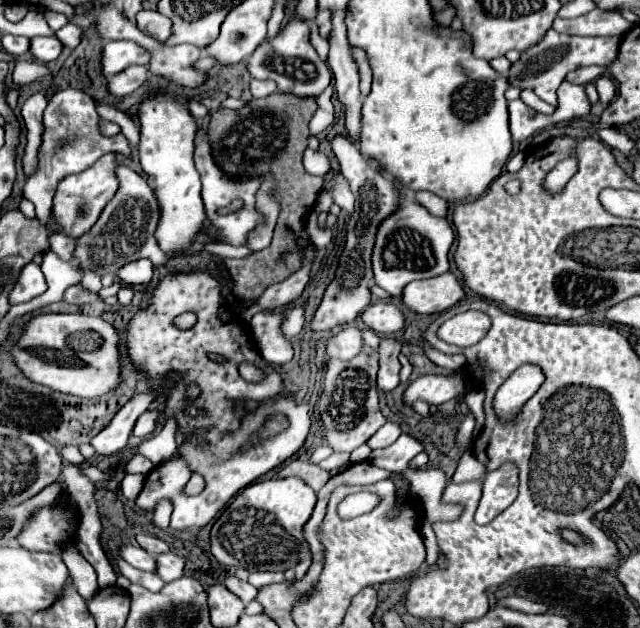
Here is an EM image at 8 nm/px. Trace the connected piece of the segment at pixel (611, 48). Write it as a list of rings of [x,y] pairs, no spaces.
[[[550,29],[544,35],[544,41],[540,45],[534,45],[532,49],[528,49],[528,53],[522,53],[520,61],[512,63],[512,67],[508,71],[510,85],[520,87],[520,89],[532,87],[536,91],[536,95],[540,95],[540,99],[558,107],[556,89],[564,81],[566,73],[570,73],[572,69],[578,69],[578,67],[586,67],[590,61],[596,65],[612,63],[618,53],[618,45],[620,45],[618,37],[578,37],[578,35],[562,35],[562,33],[556,33],[554,29]]]

